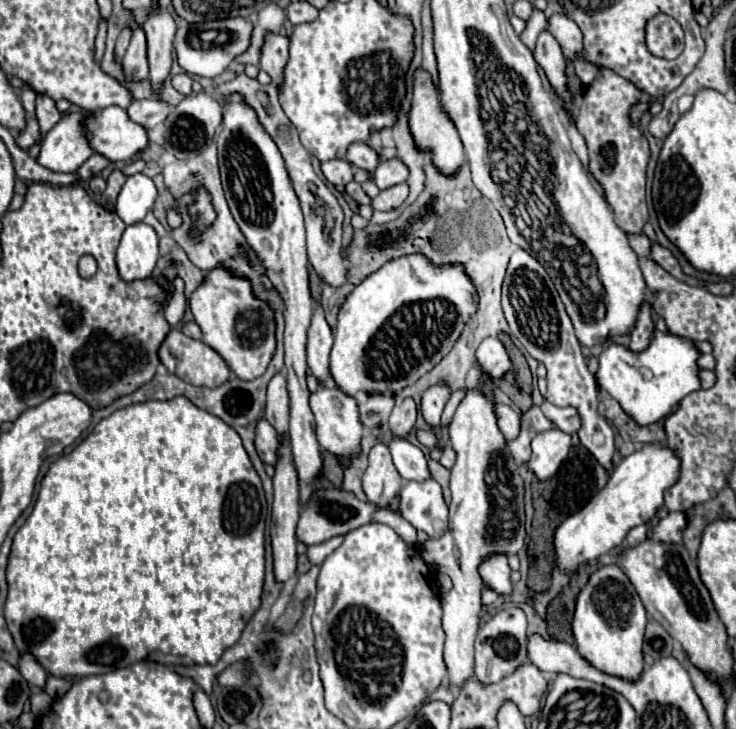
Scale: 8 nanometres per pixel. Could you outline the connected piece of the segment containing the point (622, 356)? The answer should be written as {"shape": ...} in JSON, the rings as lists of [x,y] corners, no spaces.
{"shape":[[[654,329],[650,343],[644,349],[644,357],[628,347],[610,345],[598,359],[600,367],[596,371],[596,381],[620,403],[626,415],[630,415],[640,427],[646,427],[666,419],[686,395],[700,389],[698,357],[700,351],[692,339]]]}

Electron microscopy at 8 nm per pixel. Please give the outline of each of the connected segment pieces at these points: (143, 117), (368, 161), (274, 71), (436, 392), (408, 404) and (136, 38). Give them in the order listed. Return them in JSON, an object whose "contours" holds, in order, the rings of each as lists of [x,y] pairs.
{"contours":[[[[138,99],[138,101],[132,101],[126,109],[128,117],[142,125],[146,131],[154,129],[156,125],[164,123],[166,121],[166,115],[168,115],[168,103],[166,101],[160,101],[160,99]]],[[[352,143],[346,151],[346,161],[350,161],[354,167],[360,167],[360,169],[370,169],[374,171],[376,165],[378,165],[378,155],[376,151],[366,145],[366,143]]],[[[266,35],[266,43],[262,47],[260,69],[272,77],[274,85],[282,85],[284,81],[284,67],[288,63],[288,39],[282,35]]],[[[438,383],[424,391],[422,401],[420,401],[420,413],[424,415],[426,423],[432,429],[440,427],[440,417],[442,417],[444,405],[448,403],[450,395],[452,395],[452,387],[448,383]]],[[[404,399],[402,403],[398,403],[390,415],[390,431],[396,435],[396,437],[406,437],[412,429],[414,429],[414,423],[416,423],[416,403],[414,399]]],[[[142,29],[132,31],[130,47],[122,59],[122,71],[126,81],[144,81],[148,77],[148,59],[146,59],[146,37]]]]}

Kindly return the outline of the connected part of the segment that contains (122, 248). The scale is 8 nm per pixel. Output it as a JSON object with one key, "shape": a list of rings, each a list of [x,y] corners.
{"shape":[[[146,223],[126,227],[116,253],[116,265],[122,279],[134,281],[152,275],[156,261],[158,261],[158,235],[154,227]]]}

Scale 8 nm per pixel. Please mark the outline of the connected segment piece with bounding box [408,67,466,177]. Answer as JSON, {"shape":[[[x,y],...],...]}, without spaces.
{"shape":[[[416,69],[412,75],[414,81],[414,97],[412,97],[412,107],[408,111],[408,127],[410,127],[410,135],[416,143],[416,147],[424,153],[430,153],[430,159],[434,163],[434,167],[450,177],[456,175],[460,171],[460,167],[466,163],[466,155],[464,155],[464,147],[458,135],[456,125],[452,123],[452,119],[446,115],[442,101],[440,101],[440,89],[434,85],[432,75],[426,69]]]}

